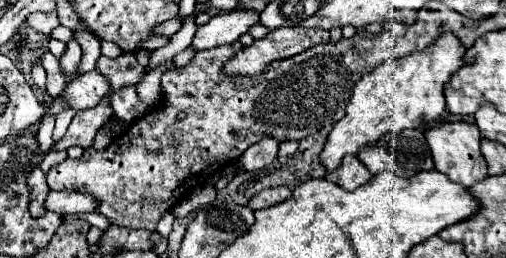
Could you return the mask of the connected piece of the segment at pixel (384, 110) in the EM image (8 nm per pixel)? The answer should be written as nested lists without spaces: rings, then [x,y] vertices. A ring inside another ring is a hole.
[[[441,36],[437,44],[431,44],[425,50],[427,52],[415,52],[403,58],[387,60],[355,84],[345,116],[333,126],[319,154],[319,160],[327,172],[337,170],[343,156],[357,156],[361,148],[377,144],[377,140],[389,132],[401,132],[409,128],[427,130],[429,124],[441,118],[445,112],[443,86],[463,64],[465,48],[457,44],[455,36]]]

